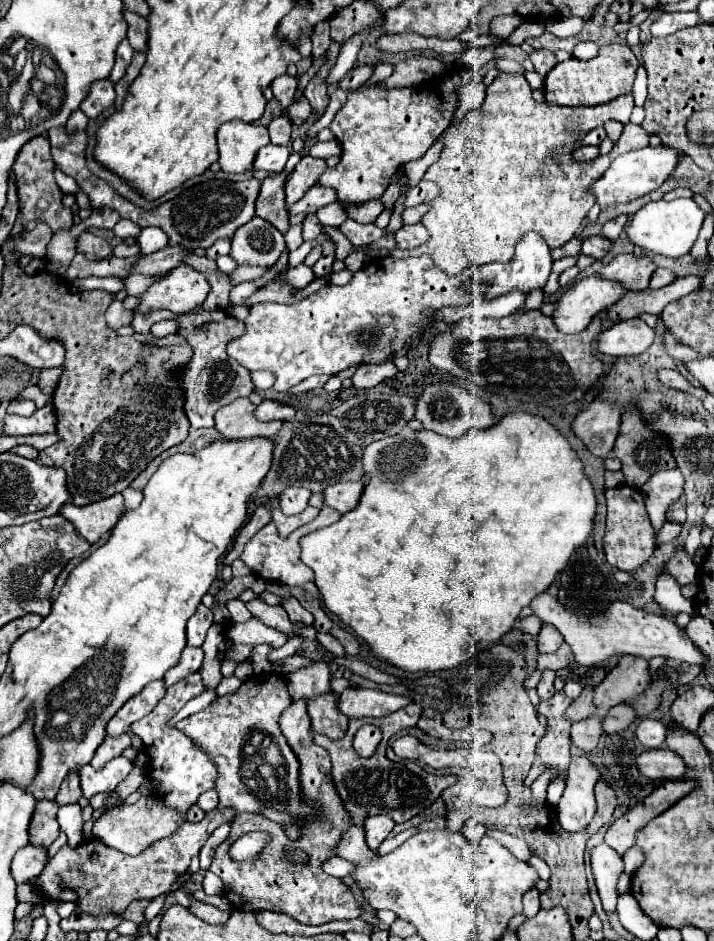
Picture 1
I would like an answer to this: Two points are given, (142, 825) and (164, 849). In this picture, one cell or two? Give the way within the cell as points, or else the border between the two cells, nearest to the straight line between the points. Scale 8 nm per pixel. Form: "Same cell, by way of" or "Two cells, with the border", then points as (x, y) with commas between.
Two cells, with the border (109, 846), (112, 849), (126, 853), (126, 855), (139, 855), (152, 845), (153, 842), (173, 835), (186, 821)

